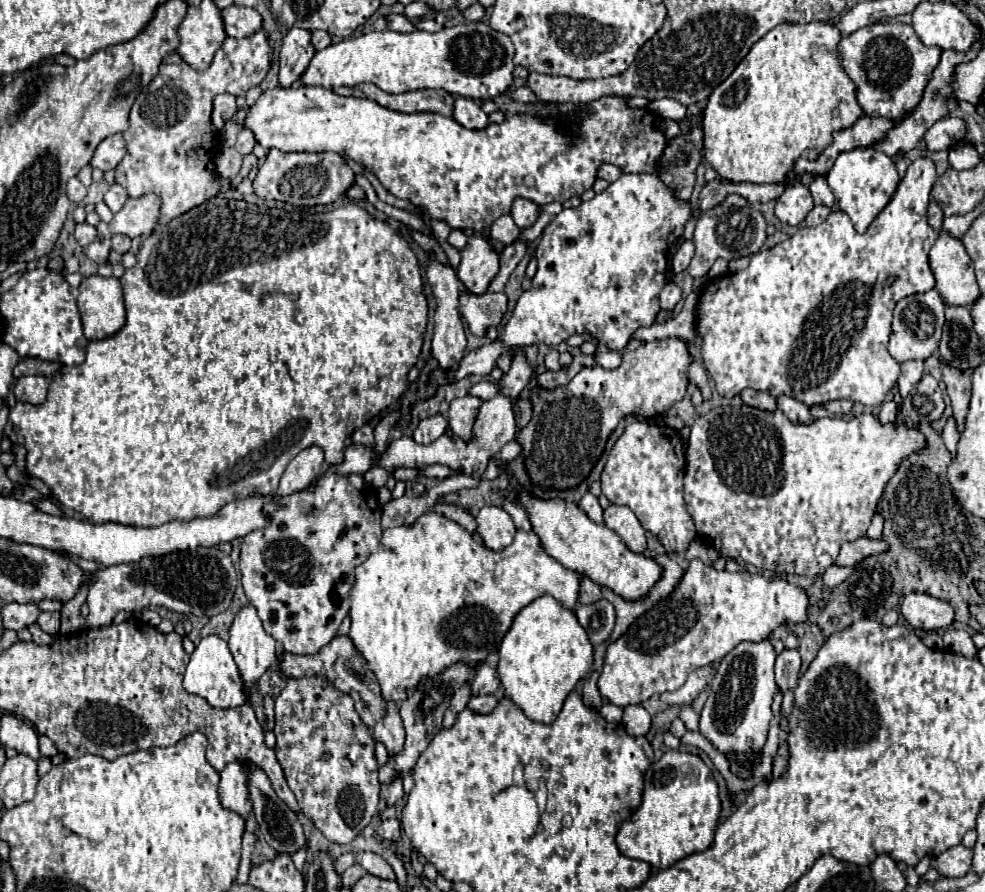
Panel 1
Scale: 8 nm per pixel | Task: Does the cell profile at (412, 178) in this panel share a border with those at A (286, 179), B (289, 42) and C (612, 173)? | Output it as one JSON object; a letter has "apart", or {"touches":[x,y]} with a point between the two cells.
{"A":{"touches":[306,151]},"B":{"touches":[288,87]},"C":{"touches":[609,163]}}

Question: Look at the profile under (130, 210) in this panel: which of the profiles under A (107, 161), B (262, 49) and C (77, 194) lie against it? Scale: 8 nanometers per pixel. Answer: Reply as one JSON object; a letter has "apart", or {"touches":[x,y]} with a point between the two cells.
{"A":"apart","B":{"touches":[156,198]},"C":"apart"}

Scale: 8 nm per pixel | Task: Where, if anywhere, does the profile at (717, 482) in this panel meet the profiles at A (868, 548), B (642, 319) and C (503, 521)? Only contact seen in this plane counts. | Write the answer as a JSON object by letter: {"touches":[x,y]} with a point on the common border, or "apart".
{"A":{"touches":[844,543]},"B":"apart","C":"apart"}

